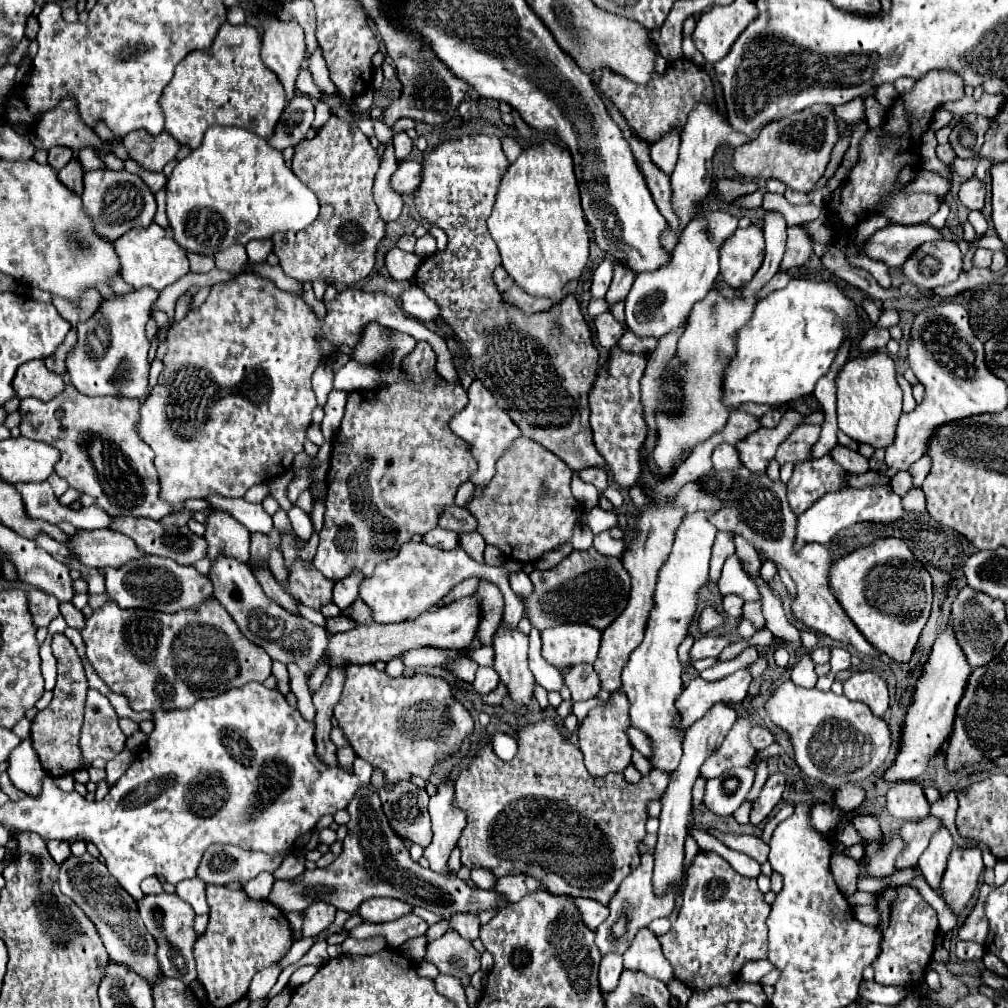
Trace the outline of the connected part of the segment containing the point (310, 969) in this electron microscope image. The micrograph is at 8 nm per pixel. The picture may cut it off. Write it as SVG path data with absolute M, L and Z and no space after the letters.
M304 965L300 967L299 970L295 970L295 972L291 974L291 978L289 978L289 986L291 986L291 988L297 988L299 984L311 980L311 976L313 976L315 972L317 972L317 967L314 965Z

